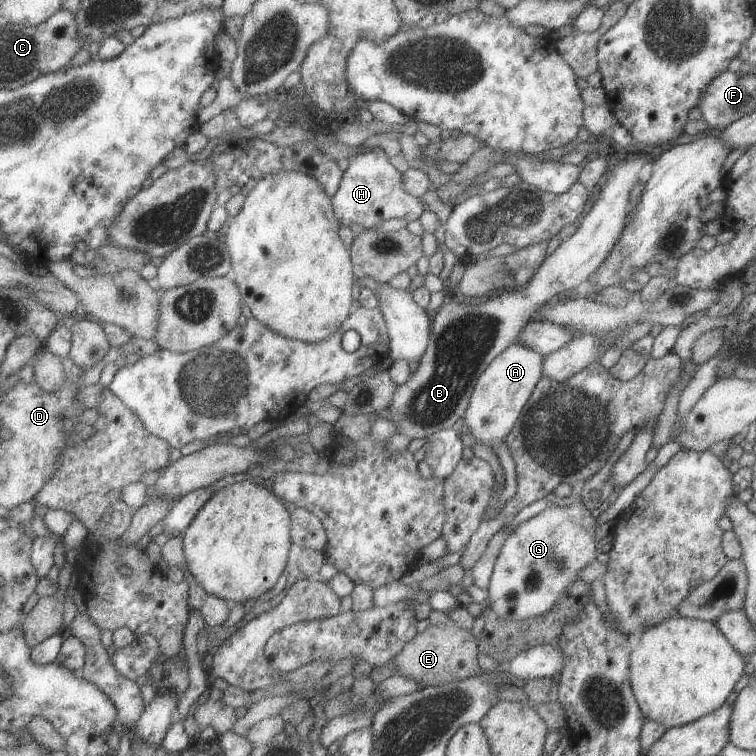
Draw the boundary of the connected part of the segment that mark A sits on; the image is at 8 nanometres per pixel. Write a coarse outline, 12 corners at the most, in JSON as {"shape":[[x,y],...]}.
{"shape":[[517,342],[479,375],[463,413],[476,442],[503,442],[541,378]]}

